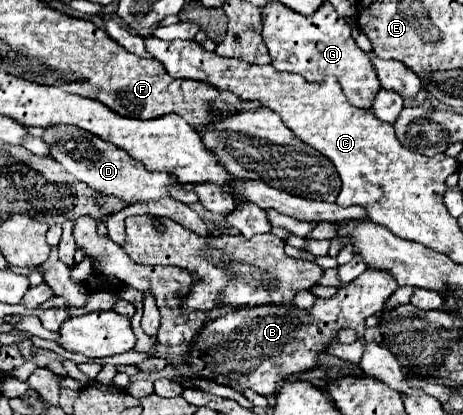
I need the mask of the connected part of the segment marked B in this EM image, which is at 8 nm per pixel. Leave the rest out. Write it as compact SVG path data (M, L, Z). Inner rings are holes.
M369 268L357 280L341 286L333 298L317 298L309 310L297 306L255 306L225 314L209 322L193 344L193 372L237 390L251 388L269 396L275 392L279 380L313 368L317 364L317 354L337 336L339 328L353 328L357 338L361 338L365 318L381 312L385 300L397 290L397 286L397 280L393 280L389 272Z

